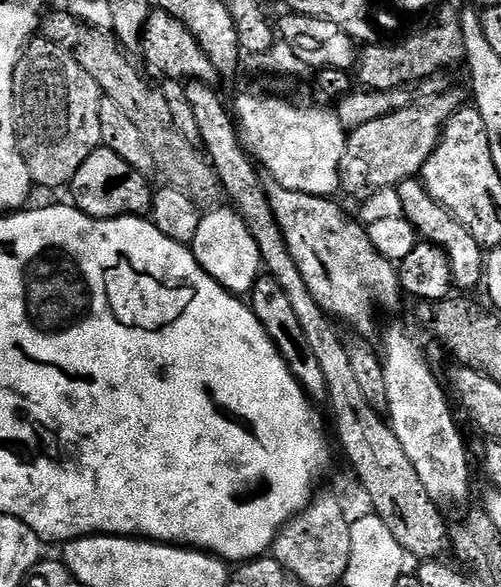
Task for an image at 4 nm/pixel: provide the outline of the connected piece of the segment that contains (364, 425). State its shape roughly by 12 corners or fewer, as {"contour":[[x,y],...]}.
{"contour":[[184,86],[223,196],[250,227],[322,367],[336,433],[409,558],[443,558],[449,522],[318,307],[229,106]]}

